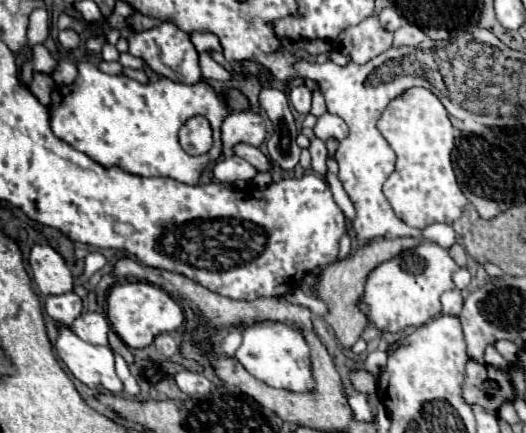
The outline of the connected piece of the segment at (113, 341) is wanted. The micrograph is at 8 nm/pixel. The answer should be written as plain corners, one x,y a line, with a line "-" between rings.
110,330
108,333
108,341
110,345
110,349
114,351
114,353
118,353
118,355
122,355
124,357
124,361
126,363
132,363
134,361
134,357
132,357
132,353
130,353
130,349
122,343
122,339
118,337
118,335

